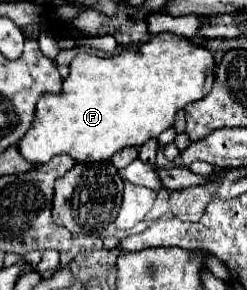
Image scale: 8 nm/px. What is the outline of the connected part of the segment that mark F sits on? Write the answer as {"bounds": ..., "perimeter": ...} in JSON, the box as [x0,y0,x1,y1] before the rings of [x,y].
{"bounds":[17,33,213,165],"perimeter":[[[159,33],[151,41],[141,43],[137,49],[125,49],[113,57],[97,57],[91,53],[79,53],[71,65],[69,75],[63,81],[59,93],[45,93],[37,101],[35,121],[31,129],[19,139],[17,149],[29,163],[41,165],[55,155],[71,155],[77,163],[105,161],[125,147],[141,147],[149,139],[157,139],[161,131],[173,125],[177,109],[187,103],[203,99],[213,85],[213,55],[173,33]]]}

